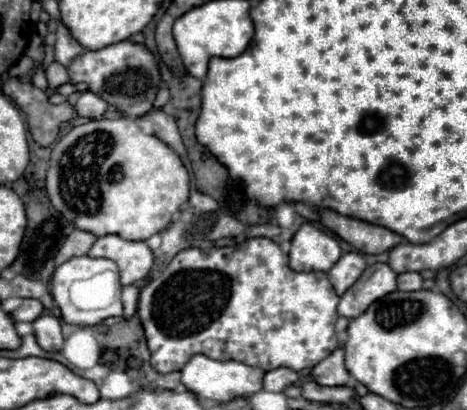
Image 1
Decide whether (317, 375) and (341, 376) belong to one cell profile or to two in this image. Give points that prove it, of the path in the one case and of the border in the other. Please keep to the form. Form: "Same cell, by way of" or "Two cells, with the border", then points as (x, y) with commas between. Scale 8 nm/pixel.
Same cell, by way of (328, 371)

